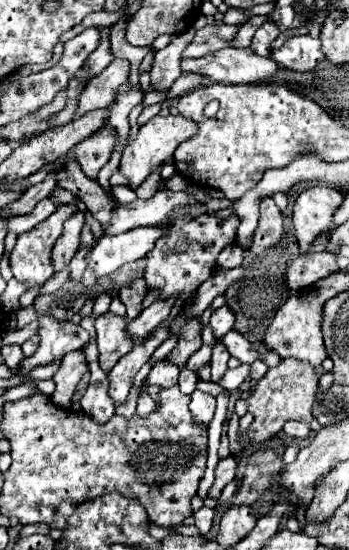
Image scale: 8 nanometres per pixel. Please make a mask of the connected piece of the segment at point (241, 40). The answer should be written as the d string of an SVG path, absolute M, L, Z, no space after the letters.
M255 17L251 23L245 23L245 25L239 29L237 37L233 37L233 41L229 41L229 47L239 47L239 49L249 47L255 29L257 29L257 17Z

